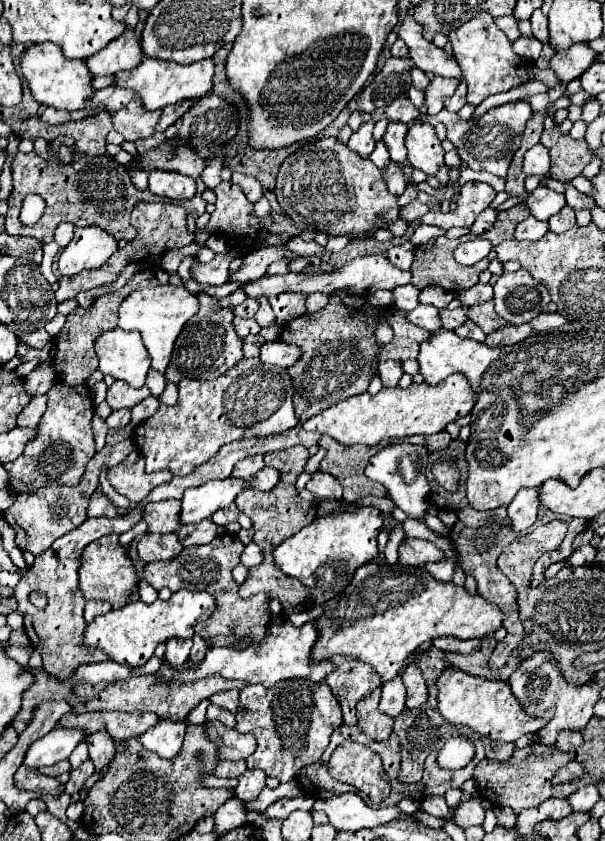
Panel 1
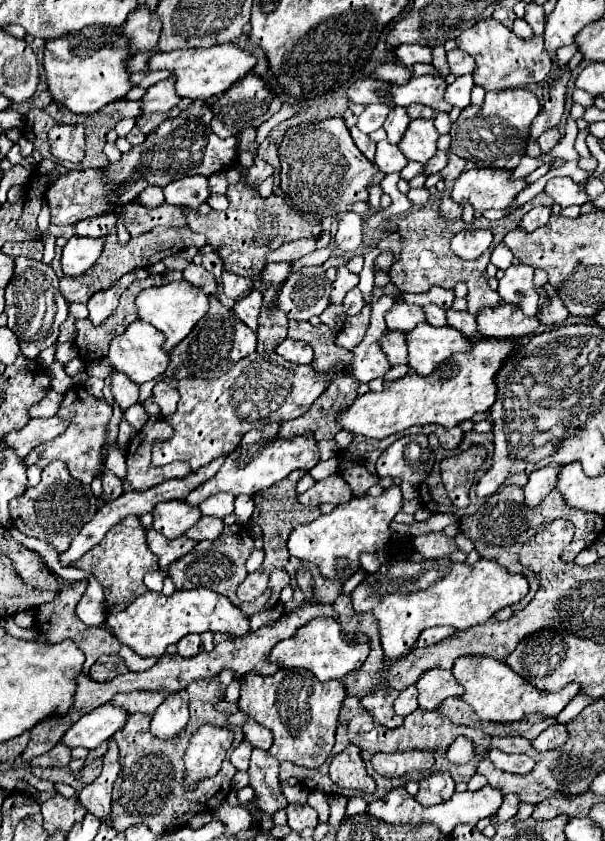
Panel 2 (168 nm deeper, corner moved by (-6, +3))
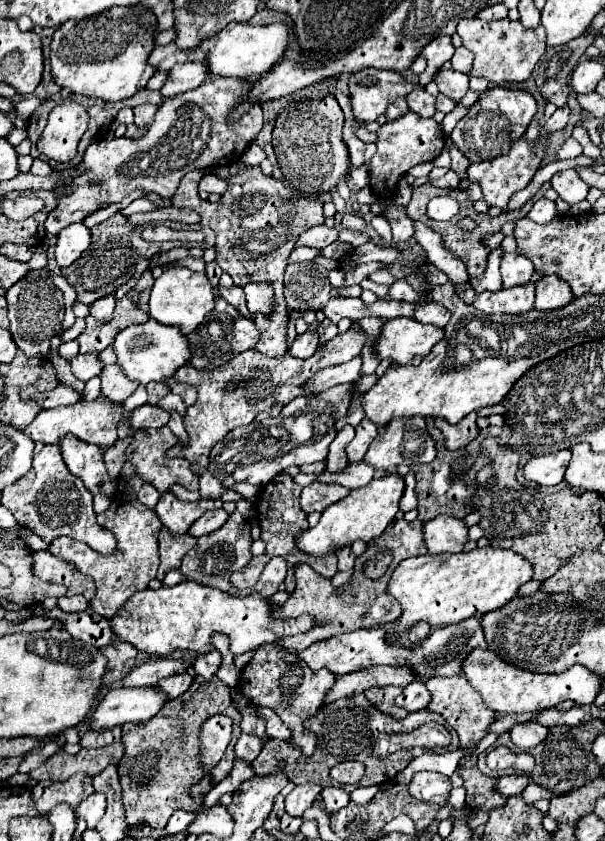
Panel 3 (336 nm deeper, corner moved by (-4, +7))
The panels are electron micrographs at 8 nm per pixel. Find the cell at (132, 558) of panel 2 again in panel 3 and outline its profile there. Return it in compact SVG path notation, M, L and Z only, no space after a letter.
M120 494L112 500L110 508L98 514L98 524L112 530L118 540L118 552L112 556L102 556L94 552L86 544L76 544L70 538L58 538L52 542L50 552L58 558L72 562L82 574L88 574L96 582L96 596L92 600L92 608L102 618L112 618L124 602L138 590L146 590L148 582L156 578L158 570L158 532L162 528L158 514L144 506L134 494Z

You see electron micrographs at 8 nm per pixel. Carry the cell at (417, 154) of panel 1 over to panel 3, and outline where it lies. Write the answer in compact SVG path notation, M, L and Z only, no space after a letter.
M406 112L402 118L394 122L386 122L376 132L376 154L370 158L368 174L370 174L370 188L380 198L392 198L396 194L398 180L416 164L432 162L444 148L444 132L434 122L434 118L420 118L414 112Z

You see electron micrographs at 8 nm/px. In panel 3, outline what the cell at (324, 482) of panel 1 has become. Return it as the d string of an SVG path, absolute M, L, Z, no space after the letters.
M310 484L302 488L302 498L300 498L300 508L310 514L310 512L324 512L330 504L336 504L338 500L346 498L350 494L348 488L338 486L338 484Z

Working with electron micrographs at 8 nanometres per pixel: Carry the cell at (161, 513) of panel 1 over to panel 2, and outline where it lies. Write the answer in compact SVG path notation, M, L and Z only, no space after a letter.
M182 500L160 502L154 510L154 528L166 538L182 536L190 526L194 526L200 518L200 510L196 506L188 506Z

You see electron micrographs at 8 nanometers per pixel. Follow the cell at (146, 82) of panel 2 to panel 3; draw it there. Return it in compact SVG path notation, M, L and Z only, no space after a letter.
M168 44L168 46L156 46L158 50L152 52L150 56L150 62L154 66L158 66L158 70L170 70L174 64L178 62L186 62L190 58L188 50L178 50L174 44Z

